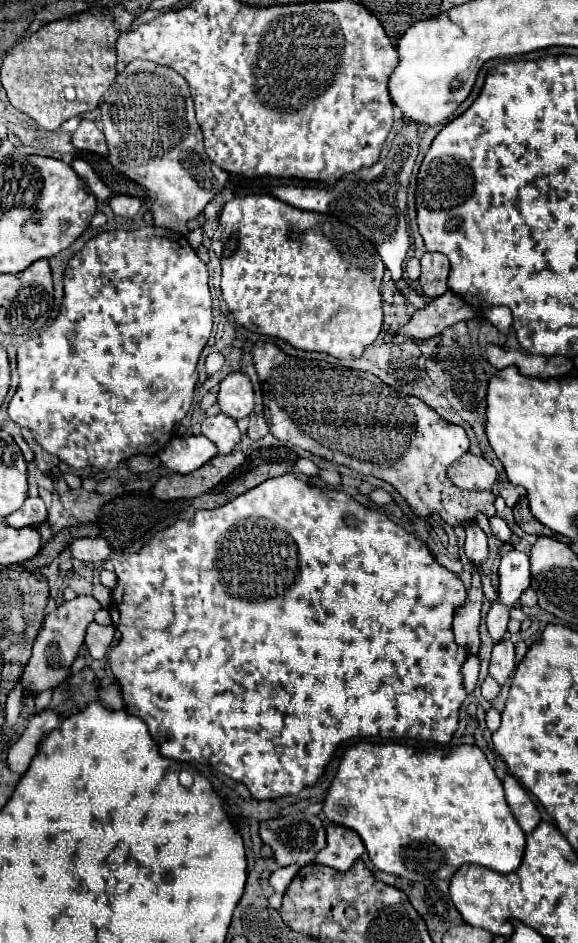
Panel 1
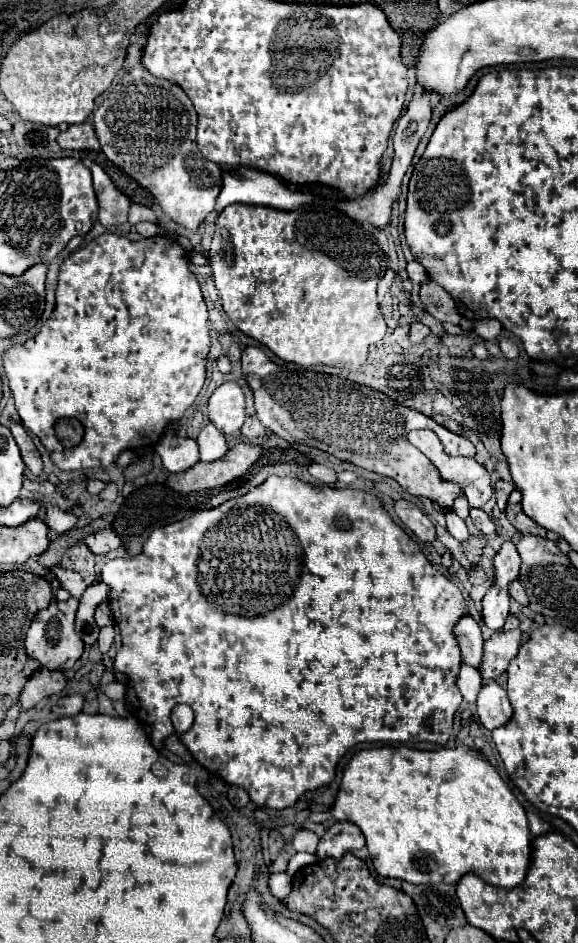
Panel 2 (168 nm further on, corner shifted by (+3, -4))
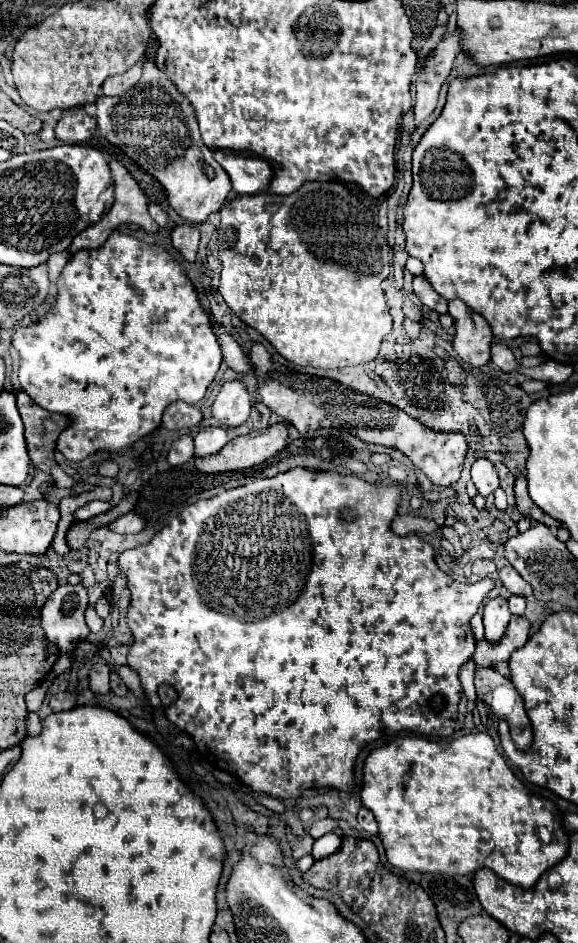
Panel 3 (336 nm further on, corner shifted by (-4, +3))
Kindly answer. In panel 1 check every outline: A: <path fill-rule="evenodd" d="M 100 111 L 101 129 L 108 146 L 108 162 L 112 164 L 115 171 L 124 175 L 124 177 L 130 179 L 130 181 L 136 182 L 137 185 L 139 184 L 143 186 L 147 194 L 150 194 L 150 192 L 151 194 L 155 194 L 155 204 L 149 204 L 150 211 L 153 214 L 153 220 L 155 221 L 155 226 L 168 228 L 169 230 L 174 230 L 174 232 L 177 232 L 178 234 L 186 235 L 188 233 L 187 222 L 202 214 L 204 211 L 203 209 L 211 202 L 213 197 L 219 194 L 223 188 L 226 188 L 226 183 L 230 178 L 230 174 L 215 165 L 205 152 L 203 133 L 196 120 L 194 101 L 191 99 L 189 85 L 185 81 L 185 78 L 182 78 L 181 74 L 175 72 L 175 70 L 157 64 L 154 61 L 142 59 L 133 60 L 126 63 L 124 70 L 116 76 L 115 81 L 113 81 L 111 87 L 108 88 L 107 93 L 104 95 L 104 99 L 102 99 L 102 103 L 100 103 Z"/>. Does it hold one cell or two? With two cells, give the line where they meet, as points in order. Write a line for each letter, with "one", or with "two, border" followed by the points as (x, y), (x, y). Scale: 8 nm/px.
A: one

